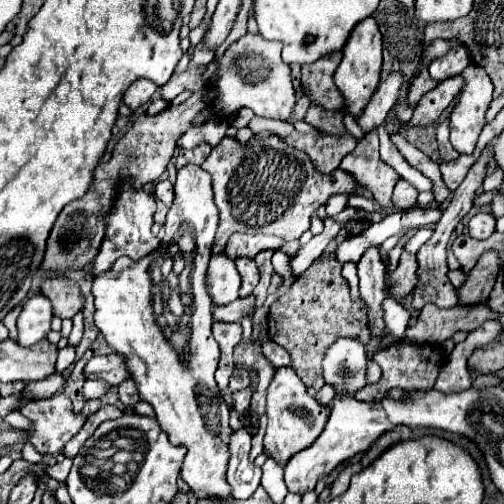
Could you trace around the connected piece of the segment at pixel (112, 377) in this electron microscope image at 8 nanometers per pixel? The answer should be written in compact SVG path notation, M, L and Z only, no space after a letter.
M111 353L107 357L93 357L83 373L87 379L105 379L109 383L123 383L131 379L127 365L123 365L123 357L119 357L117 353Z

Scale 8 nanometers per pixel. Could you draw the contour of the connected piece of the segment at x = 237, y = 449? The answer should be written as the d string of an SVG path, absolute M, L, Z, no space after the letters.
M239 429L231 435L231 459L227 469L227 481L233 485L235 499L249 499L261 481L261 469L249 461L251 435L247 429Z

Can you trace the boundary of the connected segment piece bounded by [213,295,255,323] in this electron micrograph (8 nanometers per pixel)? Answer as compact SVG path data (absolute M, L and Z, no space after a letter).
M249 295L247 299L237 299L225 307L215 307L213 309L213 321L221 321L221 323L241 321L241 317L253 309L253 303L255 303L255 297Z

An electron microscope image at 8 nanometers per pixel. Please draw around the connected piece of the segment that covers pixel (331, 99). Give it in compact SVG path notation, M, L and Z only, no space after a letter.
M331 53L311 65L303 65L303 75L301 75L303 87L309 89L311 101L327 111L343 109L343 97L333 83L333 73L339 63L341 63L341 53Z

